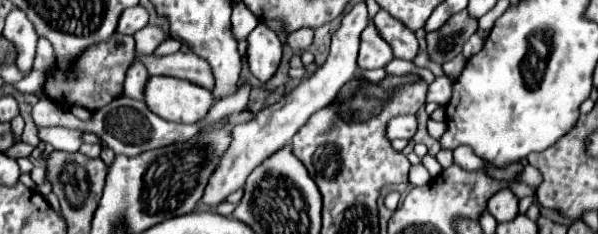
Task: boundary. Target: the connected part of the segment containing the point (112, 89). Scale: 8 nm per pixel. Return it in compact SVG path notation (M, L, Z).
M115 33L109 41L89 47L87 53L83 53L83 57L79 57L79 61L77 61L79 79L69 79L59 69L49 71L47 81L45 81L45 93L55 101L63 101L69 105L81 105L89 111L95 111L121 95L125 71L133 59L135 59L135 39L131 35Z

